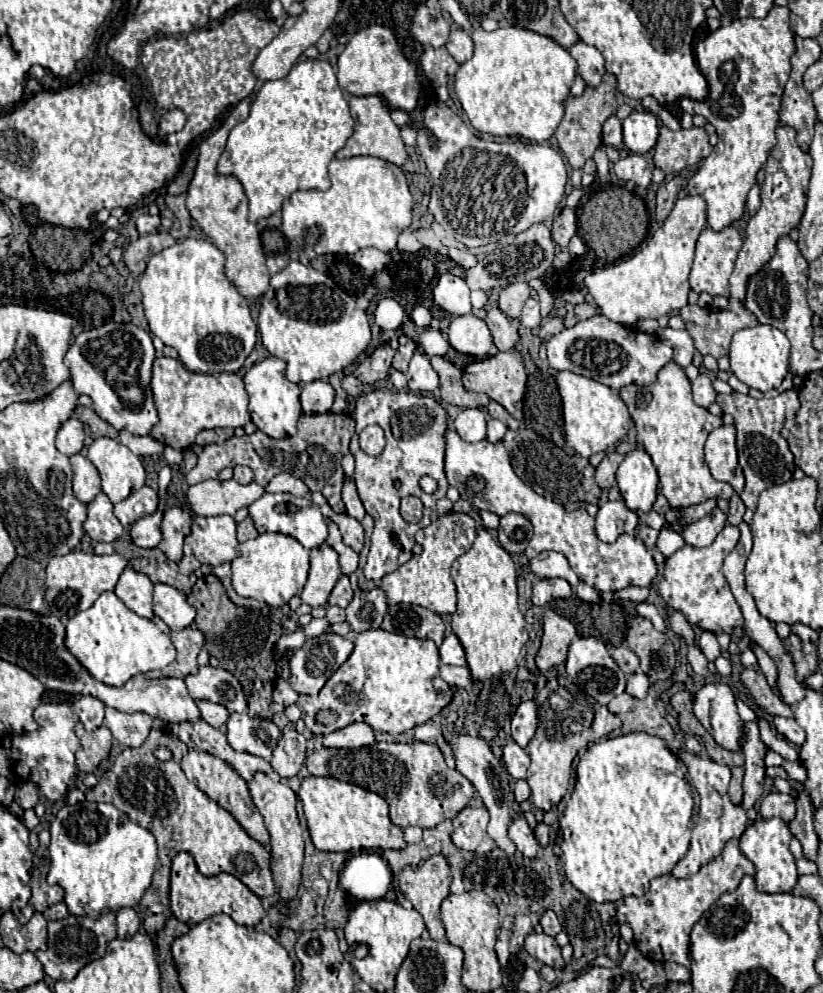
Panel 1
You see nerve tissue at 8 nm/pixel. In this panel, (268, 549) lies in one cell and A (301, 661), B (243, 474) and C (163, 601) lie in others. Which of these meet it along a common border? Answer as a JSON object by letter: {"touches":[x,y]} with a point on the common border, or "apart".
{"A":"apart","B":"apart","C":"apart"}

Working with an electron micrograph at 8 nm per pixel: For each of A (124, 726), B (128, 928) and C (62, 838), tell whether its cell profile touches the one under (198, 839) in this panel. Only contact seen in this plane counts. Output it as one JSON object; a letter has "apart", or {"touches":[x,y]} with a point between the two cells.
{"A":{"touches":[141,743]},"B":{"touches":[140,919]},"C":{"touches":[141,826]}}

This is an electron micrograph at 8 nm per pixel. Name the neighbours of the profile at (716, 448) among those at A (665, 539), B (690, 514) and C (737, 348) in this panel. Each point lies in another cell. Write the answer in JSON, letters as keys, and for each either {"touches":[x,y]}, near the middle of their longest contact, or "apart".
{"A":"apart","B":"apart","C":"apart"}

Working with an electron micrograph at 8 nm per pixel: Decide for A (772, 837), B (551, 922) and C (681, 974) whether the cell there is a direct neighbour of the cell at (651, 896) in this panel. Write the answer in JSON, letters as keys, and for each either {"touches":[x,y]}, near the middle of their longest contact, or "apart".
{"A":{"touches":[747,857]},"B":"apart","C":{"touches":[676,963]}}

